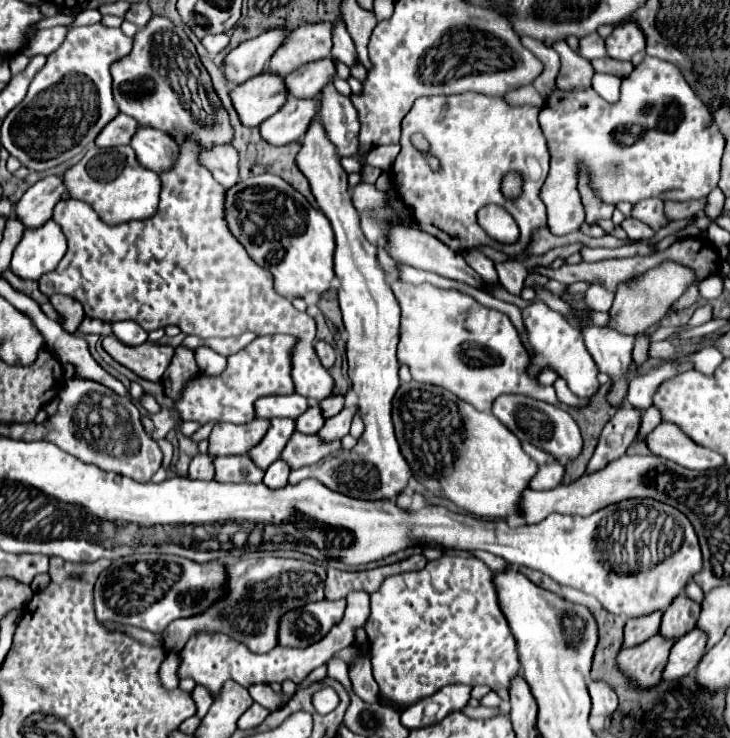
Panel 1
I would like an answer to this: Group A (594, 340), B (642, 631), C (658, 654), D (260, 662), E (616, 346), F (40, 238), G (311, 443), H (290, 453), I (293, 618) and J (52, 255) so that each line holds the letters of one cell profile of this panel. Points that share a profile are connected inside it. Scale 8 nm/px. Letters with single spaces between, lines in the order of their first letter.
A E
B
C
D
F J
G H
I

